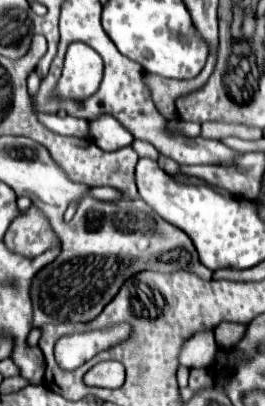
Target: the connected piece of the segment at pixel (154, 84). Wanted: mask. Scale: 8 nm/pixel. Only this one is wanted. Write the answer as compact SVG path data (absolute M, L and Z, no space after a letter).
M210 52L206 66L194 80L166 80L162 76L146 74L146 84L152 92L154 104L167 120L174 120L178 117L175 107L176 98L202 88L206 80L210 78L214 64L216 64L216 56L214 56L214 52Z

